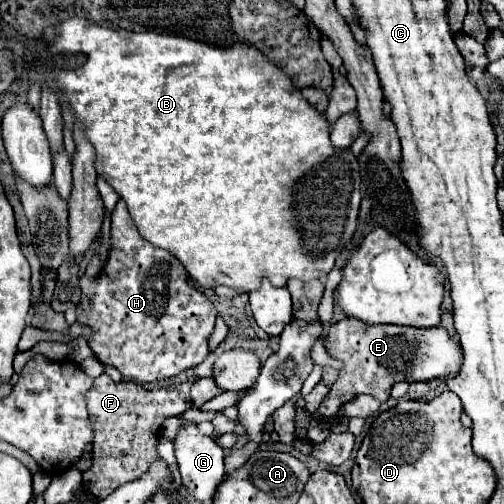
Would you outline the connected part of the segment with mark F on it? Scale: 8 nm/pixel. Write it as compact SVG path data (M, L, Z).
M106 373L94 379L94 387L86 393L86 403L94 425L94 463L84 471L84 487L98 499L106 499L118 485L140 479L148 473L150 465L160 459L158 439L160 425L166 417L182 415L188 409L200 409L174 387L150 391L132 379L114 383Z

